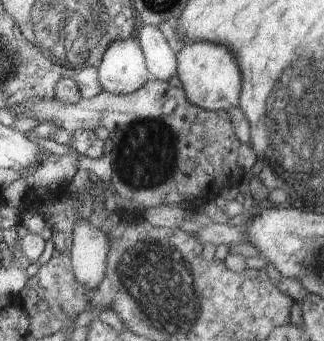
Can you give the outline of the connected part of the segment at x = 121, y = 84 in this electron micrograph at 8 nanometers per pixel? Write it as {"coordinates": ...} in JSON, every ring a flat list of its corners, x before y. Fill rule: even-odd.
{"coordinates":[[135,38,109,45,98,70,98,81,104,92,114,95,138,91,147,79,145,51]]}

